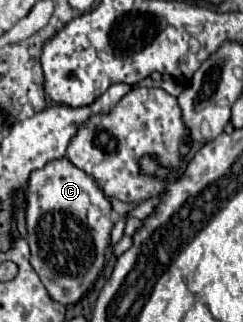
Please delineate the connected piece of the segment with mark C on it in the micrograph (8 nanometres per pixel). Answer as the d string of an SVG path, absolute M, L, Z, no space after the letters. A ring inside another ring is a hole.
M56 158L48 162L42 170L32 172L28 184L28 210L26 210L26 224L28 224L28 244L32 252L32 264L38 272L44 288L48 290L50 298L62 306L78 302L84 292L94 284L102 266L106 248L110 244L110 232L114 228L112 222L112 204L106 198L104 190L90 178L84 170L78 170L68 158Z

